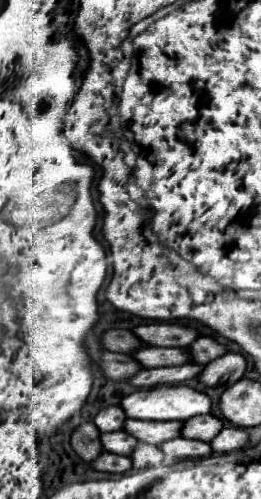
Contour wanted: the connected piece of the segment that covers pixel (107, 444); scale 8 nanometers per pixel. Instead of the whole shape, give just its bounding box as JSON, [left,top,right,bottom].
[101,431,135,455]

